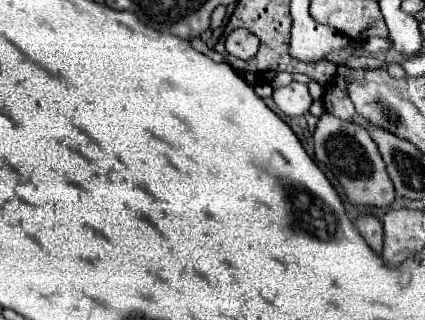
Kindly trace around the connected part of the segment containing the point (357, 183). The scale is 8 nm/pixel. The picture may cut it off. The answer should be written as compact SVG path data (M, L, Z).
M323 113L317 121L315 133L313 133L313 143L315 143L315 157L321 165L325 165L335 179L339 179L347 199L351 205L357 207L375 207L375 209L385 209L393 203L393 183L387 175L385 163L381 159L381 153L375 145L375 141L369 137L367 129L341 121L339 117L331 113Z

